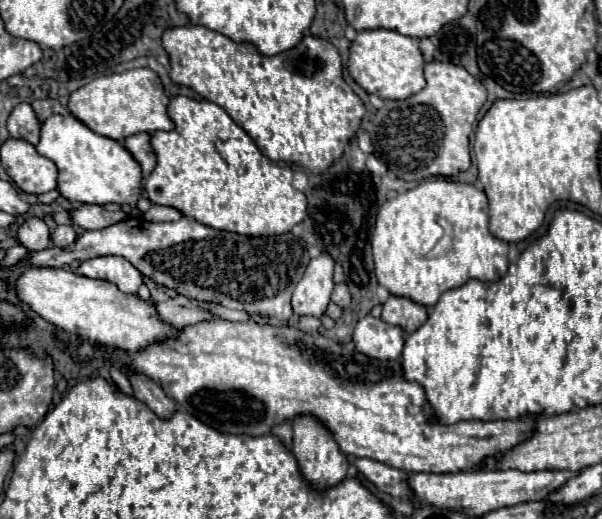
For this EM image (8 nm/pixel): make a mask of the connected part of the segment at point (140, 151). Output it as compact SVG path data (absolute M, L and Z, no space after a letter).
M136 133L124 141L124 147L132 153L132 157L140 163L144 179L152 173L156 165L156 155L150 145L150 133Z

